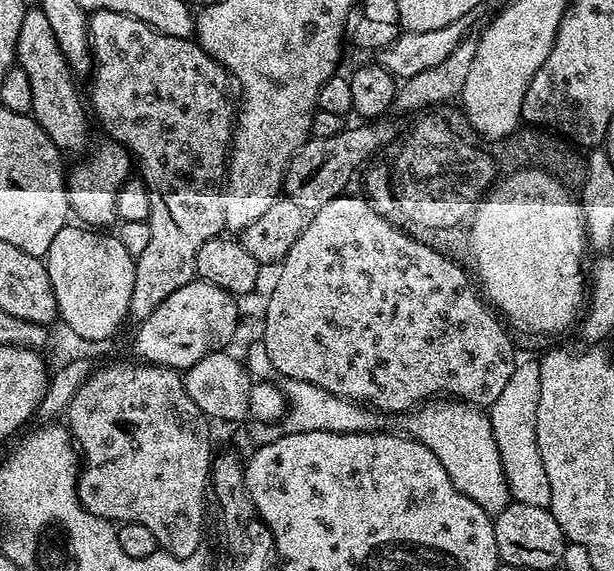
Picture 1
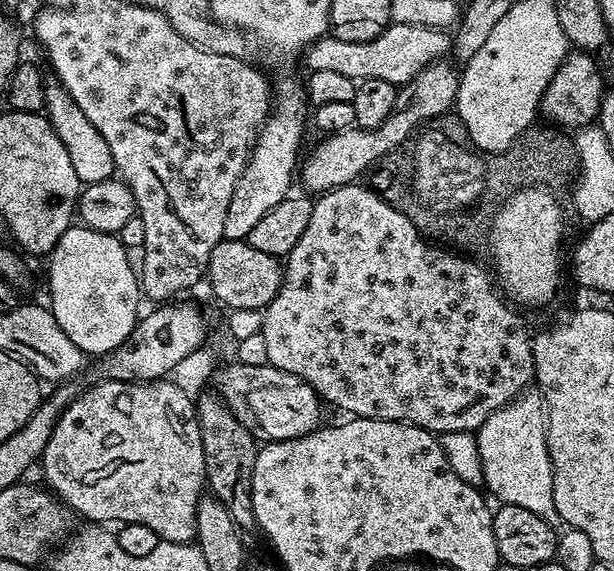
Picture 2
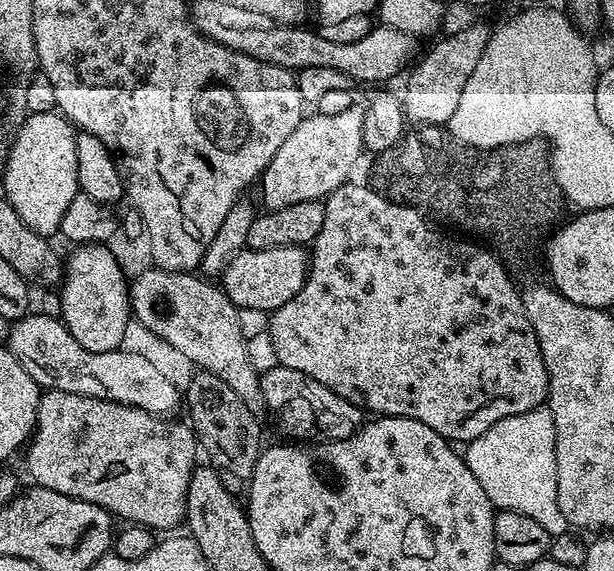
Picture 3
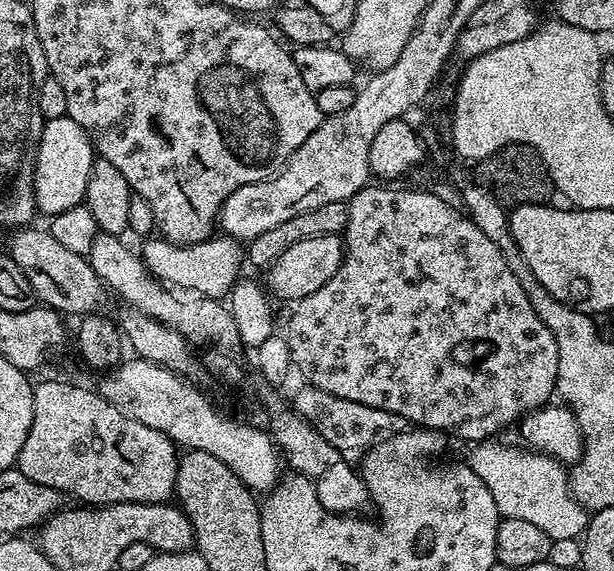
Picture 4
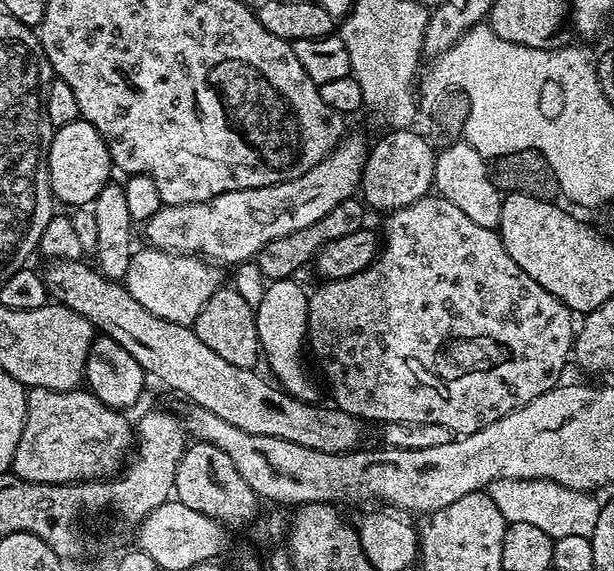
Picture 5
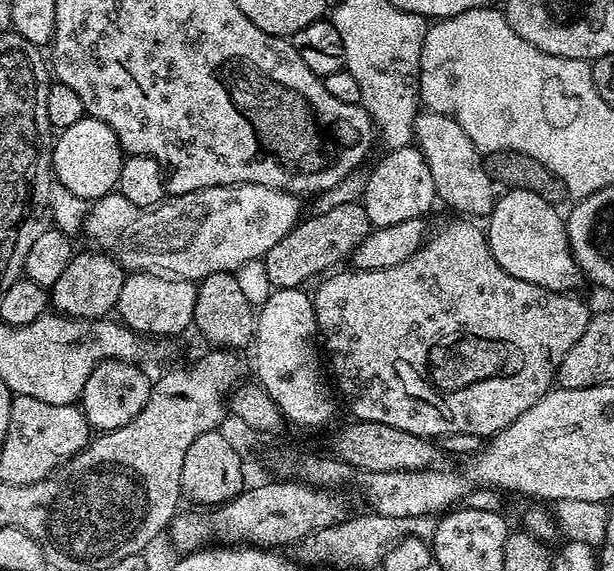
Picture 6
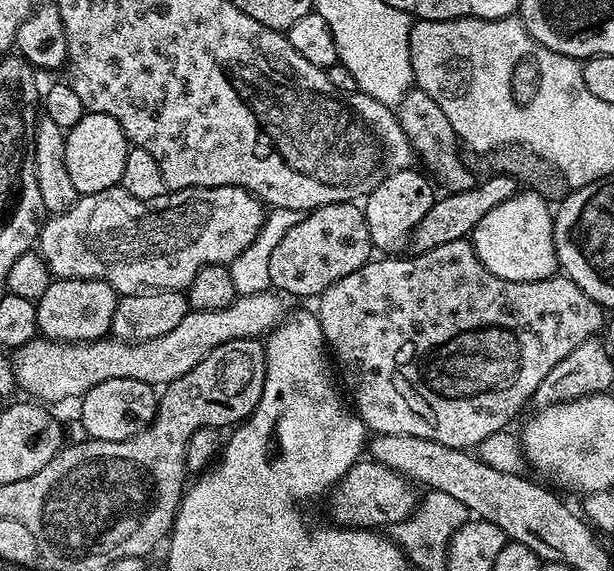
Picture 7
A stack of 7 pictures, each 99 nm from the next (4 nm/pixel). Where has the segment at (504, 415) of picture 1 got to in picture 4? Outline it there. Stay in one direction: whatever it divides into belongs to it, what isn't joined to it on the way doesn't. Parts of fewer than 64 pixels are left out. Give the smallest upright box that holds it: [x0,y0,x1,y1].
[470,438,590,541]

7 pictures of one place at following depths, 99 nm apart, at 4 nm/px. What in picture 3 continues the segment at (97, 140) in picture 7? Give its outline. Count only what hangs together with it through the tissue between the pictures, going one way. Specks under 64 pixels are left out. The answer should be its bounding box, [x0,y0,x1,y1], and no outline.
[3,111,78,237]

